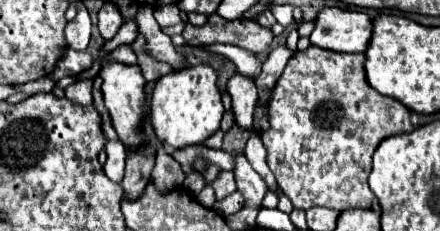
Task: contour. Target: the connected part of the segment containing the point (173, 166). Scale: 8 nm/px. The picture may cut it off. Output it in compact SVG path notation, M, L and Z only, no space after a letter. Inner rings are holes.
M164 146L158 148L156 166L152 170L152 180L156 184L160 184L160 190L184 184L184 170L182 170L182 166L164 150Z

